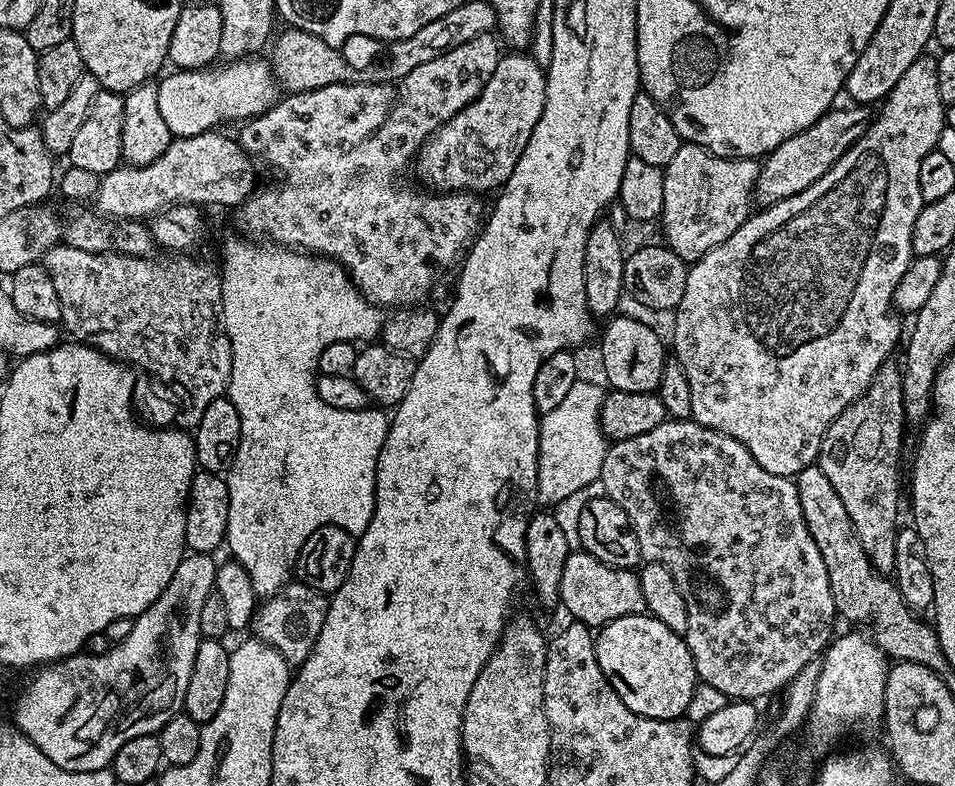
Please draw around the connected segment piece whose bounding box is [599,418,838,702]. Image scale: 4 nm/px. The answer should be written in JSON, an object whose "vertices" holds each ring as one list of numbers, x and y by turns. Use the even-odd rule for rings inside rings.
{"vertices":[[665,418,658,426,654,426,654,430,646,430,646,434,638,434,634,438,626,438,625,440,617,440,609,447,606,458,602,462,602,470,600,471,599,483,604,484,603,491,612,499,618,506,622,506,622,510,626,510,626,514,632,523,634,534,638,538,638,546,640,547,640,555,645,561,661,564,672,571,672,579,680,585,680,592,684,596,685,602,688,604,688,631,686,639,688,648,692,652,694,658,694,666,696,667,696,675,703,683,714,686,718,690,722,690,722,694,726,694,729,701,742,700,745,702,757,702,763,696,772,696,776,691,786,689,791,680,802,670,802,666,811,660,817,659,827,649,830,641,833,639,834,631,832,632,832,623,837,623,838,617,836,607,834,606,834,598,830,594,830,578,826,574,826,562,822,562,822,554,818,554,818,546,814,546,814,538,810,538,810,530,806,526,806,518,802,518,802,502,798,502,798,490,796,489,795,479,786,476,775,476,766,470,762,470,762,466,758,466,758,462,754,462,754,458,750,454,750,450,746,450,746,446,742,446,742,442,738,442,734,438,730,438,721,432,710,430,706,426,697,424,695,420,673,420],[708,568,708,576,712,581,709,584,688,584,691,580,700,580,704,576,704,571]]}

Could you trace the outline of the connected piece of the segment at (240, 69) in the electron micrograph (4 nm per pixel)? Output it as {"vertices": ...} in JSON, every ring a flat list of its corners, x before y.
{"vertices":[[245,58,221,63,219,66,197,68,195,70,172,70,172,73,156,84,158,90,158,111,166,126,172,131,173,137,197,136,203,132,210,132,219,129,220,124,227,120,243,122,251,120,254,116,261,116,265,110,272,107,278,99,278,83,273,73,272,65,267,59]]}

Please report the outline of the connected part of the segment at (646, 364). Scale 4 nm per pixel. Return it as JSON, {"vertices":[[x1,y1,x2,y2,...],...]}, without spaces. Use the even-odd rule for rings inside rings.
{"vertices":[[616,314,607,321,600,340,600,364,604,367,607,387,617,392,656,392,662,382,662,372,670,358,666,340,648,324,632,316]]}

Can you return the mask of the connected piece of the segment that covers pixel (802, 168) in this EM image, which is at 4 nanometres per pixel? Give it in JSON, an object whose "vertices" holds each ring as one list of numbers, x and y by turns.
{"vertices":[[847,106,848,108,833,107,825,116,818,118,814,126,794,134,794,138,786,138,782,146,778,146,774,151,768,153,760,168,758,182,754,193,754,200,757,205,767,206,777,204,818,182,826,170,866,134,868,125,872,123,874,115,873,109,868,106]]}

